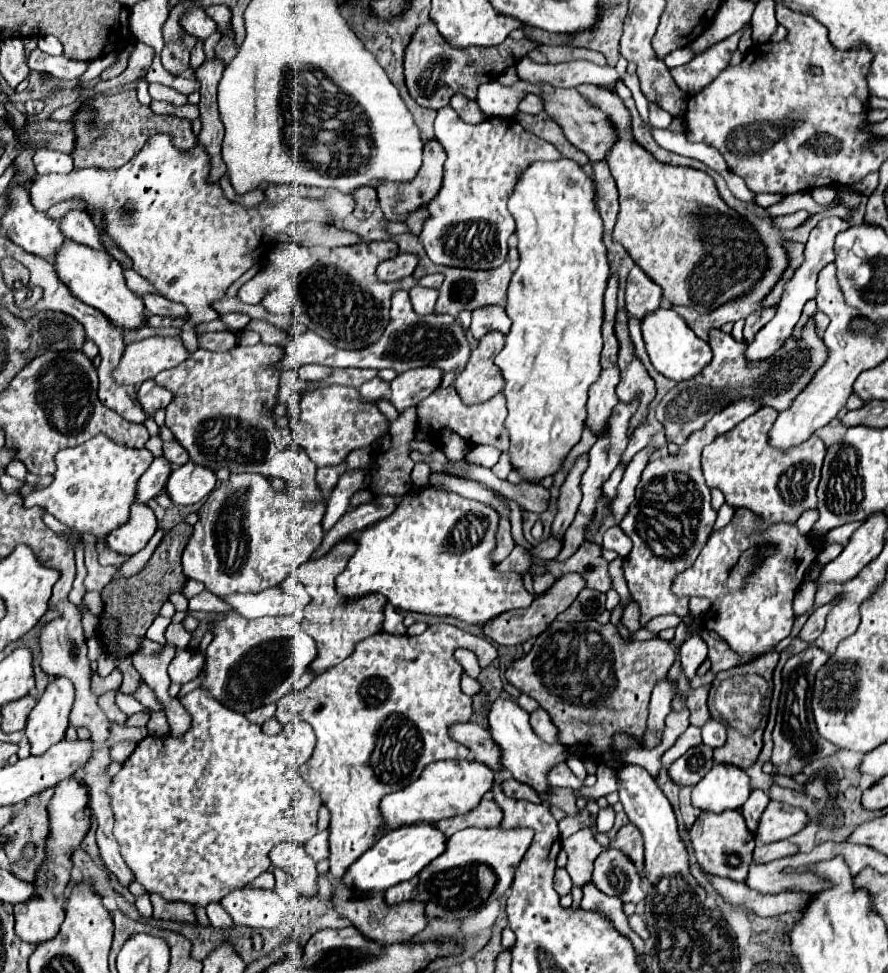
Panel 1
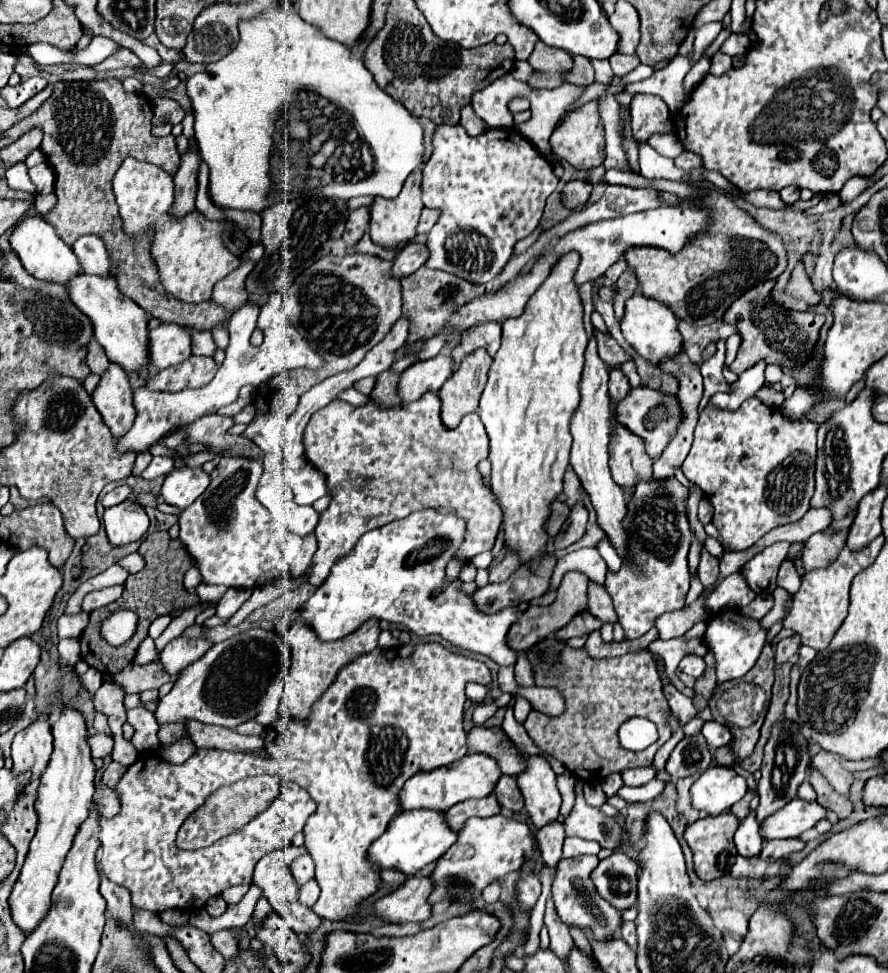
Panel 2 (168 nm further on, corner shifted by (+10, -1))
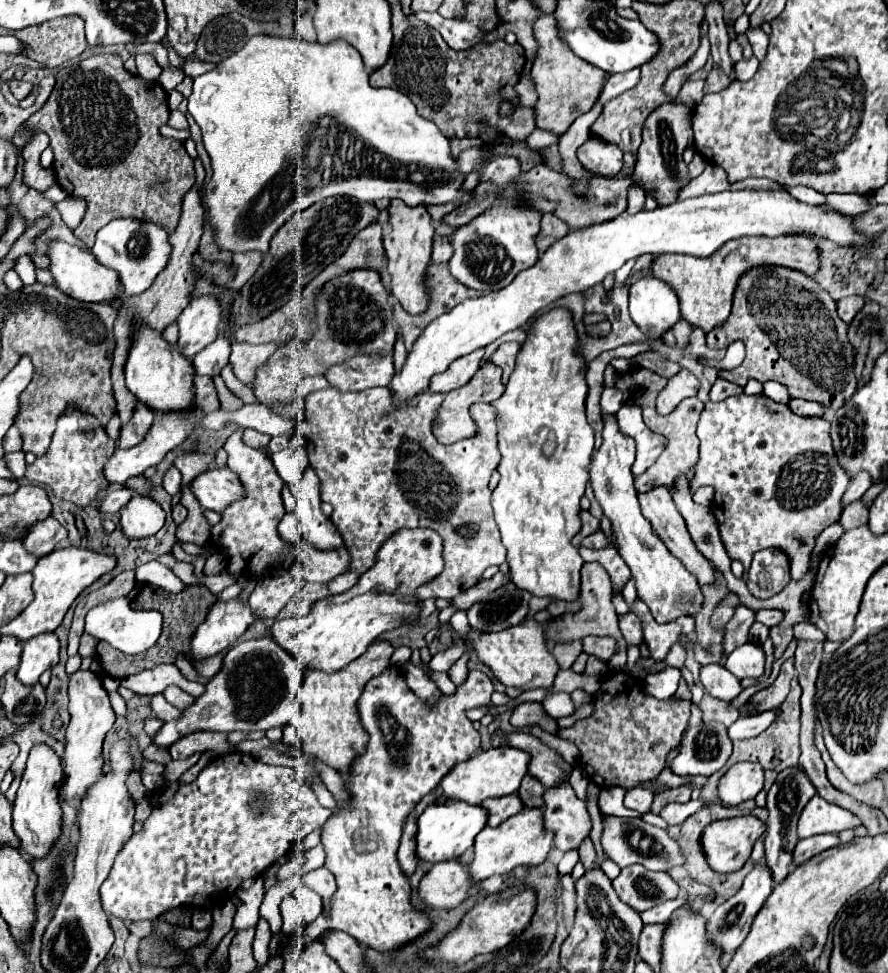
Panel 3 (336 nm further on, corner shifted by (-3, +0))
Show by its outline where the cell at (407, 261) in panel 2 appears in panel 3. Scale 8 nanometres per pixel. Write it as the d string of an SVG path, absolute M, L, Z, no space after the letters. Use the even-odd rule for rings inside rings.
M434 237L430 263L446 263L452 257L452 245L448 237Z

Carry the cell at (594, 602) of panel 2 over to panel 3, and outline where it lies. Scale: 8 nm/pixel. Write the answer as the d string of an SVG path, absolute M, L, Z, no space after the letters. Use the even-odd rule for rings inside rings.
M634 613L620 615L620 631L626 643L638 645L642 641L642 631L640 631L640 619Z

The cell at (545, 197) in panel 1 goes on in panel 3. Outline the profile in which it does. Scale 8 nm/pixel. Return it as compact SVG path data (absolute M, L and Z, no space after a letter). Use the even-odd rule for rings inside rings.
M554 307L540 315L526 331L526 341L520 347L504 395L492 403L496 409L498 449L502 455L498 465L500 483L492 493L492 505L502 545L508 549L510 577L516 587L526 589L536 597L550 595L562 601L574 601L580 589L580 567L584 561L570 539L580 531L580 497L588 483L588 459L594 451L594 431L586 421L586 361L578 347L580 339L570 309ZM548 437L556 441L556 449L550 457L542 451Z

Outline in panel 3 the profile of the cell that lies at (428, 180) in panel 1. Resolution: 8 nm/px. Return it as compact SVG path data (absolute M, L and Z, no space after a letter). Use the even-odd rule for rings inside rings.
M392 199L390 207L388 207L390 219L388 219L388 229L384 235L384 249L388 255L388 273L390 273L390 289L392 295L402 303L402 307L416 315L426 311L428 305L428 297L426 297L426 287L424 277L426 277L426 267L430 261L430 253L432 253L432 235L434 235L434 225L432 225L432 217L428 215L424 205L416 205L410 207L406 203L402 203L400 199Z

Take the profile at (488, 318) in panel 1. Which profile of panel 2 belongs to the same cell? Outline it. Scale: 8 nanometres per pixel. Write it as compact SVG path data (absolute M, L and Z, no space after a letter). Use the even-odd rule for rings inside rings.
M487 322L487 324L481 324L481 326L469 330L463 336L463 344L457 348L454 357L460 363L466 355L475 352L477 348L485 348L489 352L489 356L493 358L495 352L499 350L499 344L501 344L501 324Z

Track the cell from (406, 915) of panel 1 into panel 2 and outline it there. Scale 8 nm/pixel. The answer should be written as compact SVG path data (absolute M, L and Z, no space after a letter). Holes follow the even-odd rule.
M409 876L403 886L375 904L375 912L381 918L397 924L423 922L431 916L431 906L427 902L431 888L431 878Z

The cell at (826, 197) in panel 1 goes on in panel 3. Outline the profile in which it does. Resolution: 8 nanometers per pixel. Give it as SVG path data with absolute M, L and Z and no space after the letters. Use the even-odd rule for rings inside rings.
M831 193L826 198L829 206L851 217L861 215L870 209L870 202L858 194Z

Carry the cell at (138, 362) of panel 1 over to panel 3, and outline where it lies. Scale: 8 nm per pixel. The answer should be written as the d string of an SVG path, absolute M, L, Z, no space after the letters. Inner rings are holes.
M198 297L194 299L178 317L180 337L176 347L188 359L212 343L222 325L222 309L216 297Z

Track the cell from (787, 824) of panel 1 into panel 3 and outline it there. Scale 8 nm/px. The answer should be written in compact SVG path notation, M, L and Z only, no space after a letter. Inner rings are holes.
M814 795L798 819L798 837L802 839L820 833L840 833L856 825L860 825L856 815L820 799L820 795Z

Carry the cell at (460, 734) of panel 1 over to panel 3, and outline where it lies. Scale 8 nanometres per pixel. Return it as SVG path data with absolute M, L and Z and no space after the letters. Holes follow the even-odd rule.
M498 729L496 735L500 735L506 741L506 745L530 753L528 773L532 777L536 777L544 787L552 787L552 785L556 785L560 781L566 781L568 775L572 773L572 765L566 763L554 749L546 747L534 735L522 733L522 731L506 733L502 729Z

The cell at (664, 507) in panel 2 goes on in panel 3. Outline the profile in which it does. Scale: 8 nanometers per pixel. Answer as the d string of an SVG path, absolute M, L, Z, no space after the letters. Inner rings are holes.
M636 599L632 603L632 611L642 621L644 641L650 649L652 659L656 659L656 661L662 661L666 657L672 643L676 643L680 639L680 633L688 635L690 631L694 631L694 617L690 617L690 615L678 617L676 621L670 621L670 623L656 623L652 613L648 611L648 607L642 603L642 599Z

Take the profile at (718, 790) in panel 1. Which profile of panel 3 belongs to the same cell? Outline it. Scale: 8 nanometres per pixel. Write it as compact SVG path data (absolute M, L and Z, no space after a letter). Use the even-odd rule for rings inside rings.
M736 763L732 765L718 783L718 799L726 807L740 805L742 801L754 799L762 791L764 771L758 763Z

